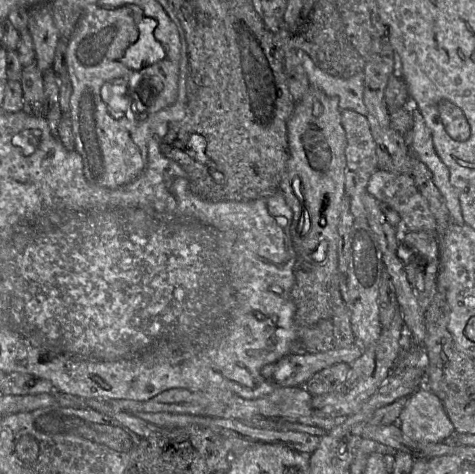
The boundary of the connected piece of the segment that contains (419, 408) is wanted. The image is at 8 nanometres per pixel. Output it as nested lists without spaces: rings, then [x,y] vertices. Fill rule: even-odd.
[[[426,386],[409,397],[398,425],[407,437],[418,442],[445,442],[455,432],[441,400]]]

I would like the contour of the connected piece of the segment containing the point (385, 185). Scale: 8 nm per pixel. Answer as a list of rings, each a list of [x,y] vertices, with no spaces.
[[[378,168],[370,177],[366,191],[379,203],[387,204],[398,212],[404,231],[435,233],[435,217],[411,174],[397,174]]]

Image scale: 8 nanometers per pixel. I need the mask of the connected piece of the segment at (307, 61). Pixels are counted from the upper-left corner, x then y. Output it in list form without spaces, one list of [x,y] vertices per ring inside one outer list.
[[[298,50],[297,55],[301,59],[311,86],[322,90],[329,97],[337,97],[341,111],[353,110],[367,117],[368,109],[363,100],[364,70],[349,79],[337,78],[316,66],[306,52]]]

